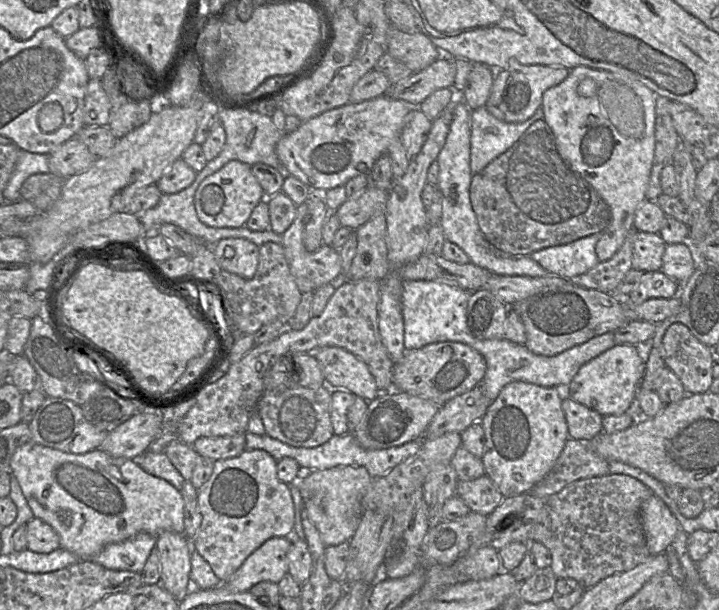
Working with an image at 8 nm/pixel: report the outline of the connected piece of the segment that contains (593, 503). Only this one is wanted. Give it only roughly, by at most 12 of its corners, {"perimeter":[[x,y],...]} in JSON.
{"perimeter":[[574,481],[534,525],[559,578],[588,589],[650,557],[649,487]]}

